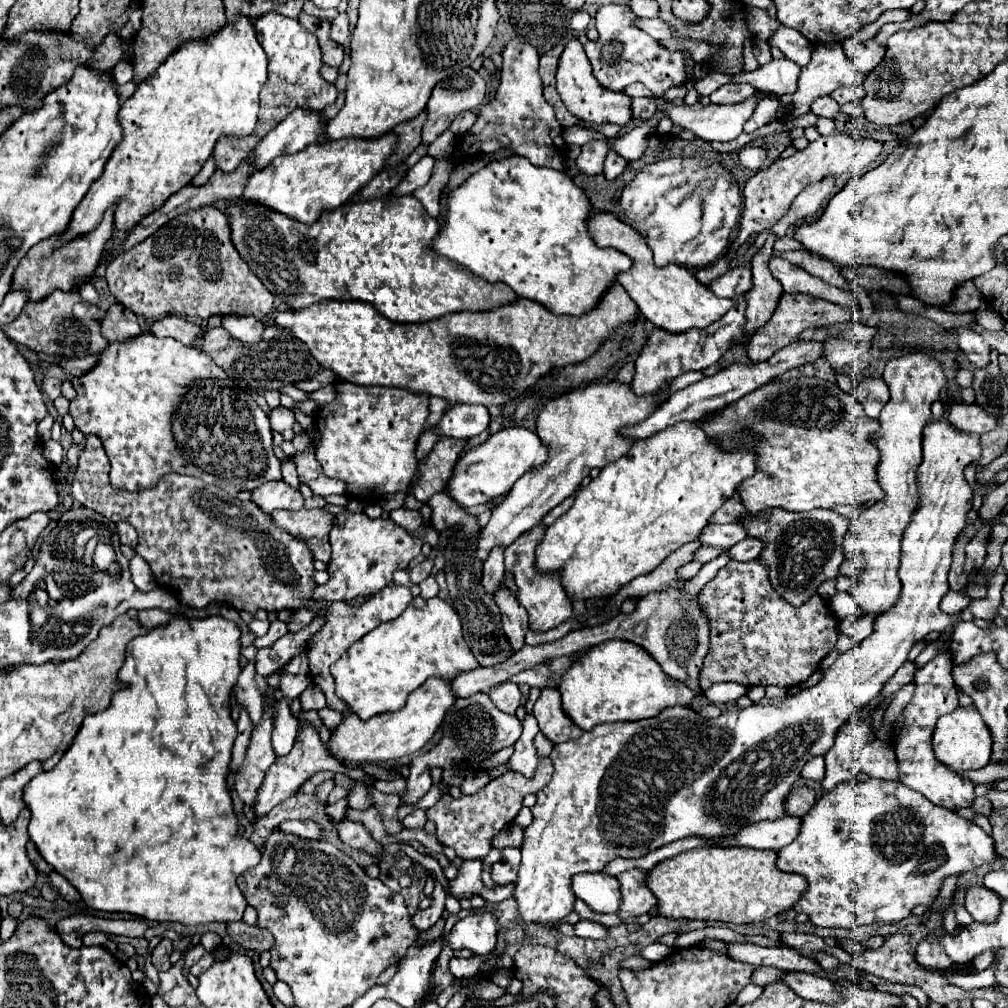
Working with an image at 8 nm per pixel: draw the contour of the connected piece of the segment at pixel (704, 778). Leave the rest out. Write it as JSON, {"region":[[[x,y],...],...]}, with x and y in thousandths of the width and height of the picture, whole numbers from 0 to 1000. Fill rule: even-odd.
{"region":[[[938,413],[920,419],[920,425],[916,427],[916,458],[910,464],[914,500],[906,510],[906,516],[900,522],[894,538],[896,558],[892,563],[892,573],[896,583],[892,597],[882,607],[868,613],[866,629],[846,645],[834,649],[811,681],[799,683],[791,690],[781,690],[771,700],[725,700],[725,704],[717,706],[713,712],[697,712],[688,702],[668,700],[660,702],[650,712],[596,718],[580,726],[572,734],[549,740],[547,754],[551,768],[547,776],[537,786],[533,786],[533,798],[527,802],[529,817],[521,821],[517,839],[519,853],[509,887],[515,899],[517,915],[509,915],[505,921],[497,921],[493,925],[493,940],[487,946],[479,948],[475,966],[481,968],[489,964],[493,960],[495,948],[501,946],[501,940],[517,937],[521,933],[521,921],[525,917],[551,915],[561,911],[568,903],[570,889],[566,885],[566,869],[574,865],[596,865],[608,851],[634,851],[650,841],[682,829],[715,831],[729,827],[739,817],[753,813],[771,813],[777,810],[777,794],[787,778],[795,772],[797,758],[811,748],[818,748],[826,740],[832,722],[848,706],[858,702],[868,690],[874,688],[874,683],[900,655],[908,637],[916,635],[922,627],[936,627],[941,619],[949,619],[953,615],[949,609],[936,609],[932,605],[932,597],[941,587],[939,567],[943,562],[945,538],[957,524],[959,508],[963,506],[965,486],[959,482],[955,466],[957,462],[971,456],[971,452],[971,433],[947,427],[947,423]],[[745,746],[751,746],[753,752],[749,758],[741,760],[741,768],[727,768],[727,778],[713,778],[721,762],[727,756],[737,754],[737,750]]]}

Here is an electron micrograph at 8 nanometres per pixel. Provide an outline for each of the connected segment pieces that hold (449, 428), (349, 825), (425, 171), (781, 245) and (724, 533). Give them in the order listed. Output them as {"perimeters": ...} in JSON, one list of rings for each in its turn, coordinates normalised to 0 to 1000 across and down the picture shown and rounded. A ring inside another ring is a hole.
{"perimeters":[[[[451,401],[443,407],[439,417],[434,421],[438,433],[445,435],[469,435],[483,427],[487,411],[475,401]]],[[[340,813],[338,819],[336,819],[336,829],[342,837],[354,841],[354,843],[360,843],[360,845],[368,845],[370,849],[376,849],[380,847],[380,839],[376,835],[372,835],[368,831],[368,827],[354,815],[348,815],[348,813]]],[[[420,155],[406,171],[404,175],[400,177],[400,181],[390,188],[390,192],[410,192],[414,187],[422,185],[424,179],[428,177],[428,171],[430,171],[430,165],[432,165],[432,157],[430,155]]],[[[785,224],[785,226],[781,228],[779,236],[775,236],[775,238],[769,240],[769,248],[771,248],[771,250],[783,250],[783,248],[791,248],[791,246],[795,246],[795,242],[787,236],[787,232],[789,232],[787,225],[788,224]]],[[[729,518],[727,520],[701,520],[701,524],[697,524],[693,532],[693,538],[697,542],[723,546],[737,534],[741,534],[741,528],[737,526],[735,520],[729,520]]]]}

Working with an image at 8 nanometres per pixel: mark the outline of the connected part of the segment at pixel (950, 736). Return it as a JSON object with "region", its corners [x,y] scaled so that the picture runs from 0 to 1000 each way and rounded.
{"region":[[[951,700],[951,704],[941,706],[930,714],[926,726],[926,744],[932,756],[943,760],[945,764],[969,764],[983,756],[985,730],[967,700]]]}

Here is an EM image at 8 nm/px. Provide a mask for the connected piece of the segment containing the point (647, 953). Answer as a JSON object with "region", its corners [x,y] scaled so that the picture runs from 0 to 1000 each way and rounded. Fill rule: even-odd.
{"region":[[[650,935],[640,939],[636,944],[636,948],[647,954],[654,954],[664,948],[664,940],[659,937]]]}

